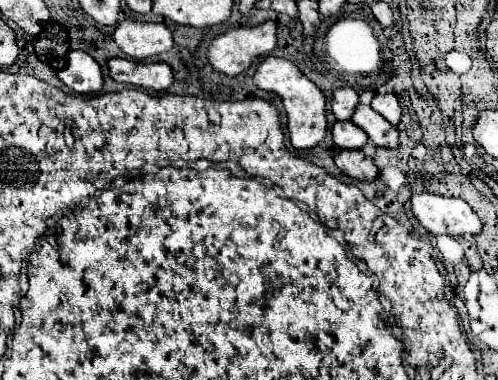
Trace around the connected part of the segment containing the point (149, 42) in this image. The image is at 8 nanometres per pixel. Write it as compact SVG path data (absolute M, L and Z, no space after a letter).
M122 21L114 31L114 41L132 59L146 59L174 47L170 29L164 23Z

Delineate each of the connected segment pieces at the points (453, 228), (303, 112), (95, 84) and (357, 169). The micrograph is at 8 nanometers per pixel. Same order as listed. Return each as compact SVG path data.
M432 193L412 195L412 213L420 225L434 235L476 235L482 231L482 221L472 207L456 197L442 197Z
M266 57L254 75L256 87L264 91L272 91L282 97L286 115L288 115L288 129L290 129L290 143L296 149L310 149L318 145L326 137L328 121L326 121L326 97L318 89L316 83L312 83L302 71L288 59L278 59L278 57Z
M70 51L68 65L62 71L58 71L58 77L68 89L82 95L100 93L104 85L100 65L84 51Z
M344 149L334 157L334 163L342 173L360 181L372 181L378 177L378 167L374 165L374 159L364 155L362 151Z

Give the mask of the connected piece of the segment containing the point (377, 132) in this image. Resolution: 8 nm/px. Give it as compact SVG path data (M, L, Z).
M358 105L352 121L368 133L372 145L390 149L398 147L398 129L390 125L384 117L380 117L374 109L370 109L370 105Z

